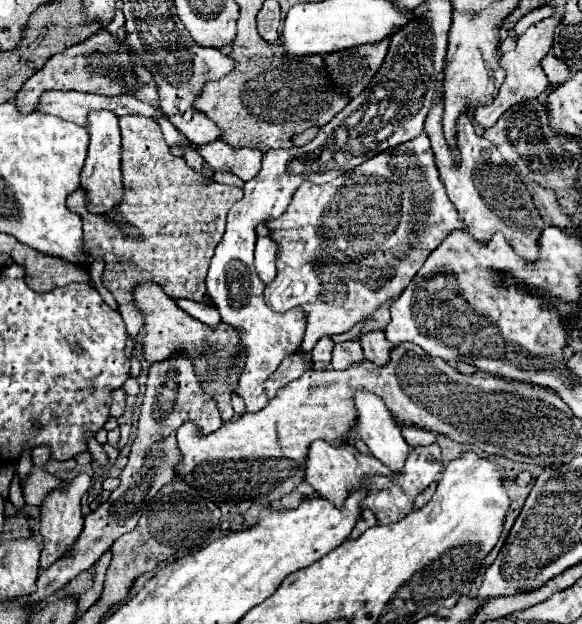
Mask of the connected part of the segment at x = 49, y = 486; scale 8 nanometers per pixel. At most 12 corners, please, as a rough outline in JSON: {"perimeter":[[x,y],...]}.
{"perimeter":[[32,466],[22,482],[26,504],[38,506],[60,478]]}

